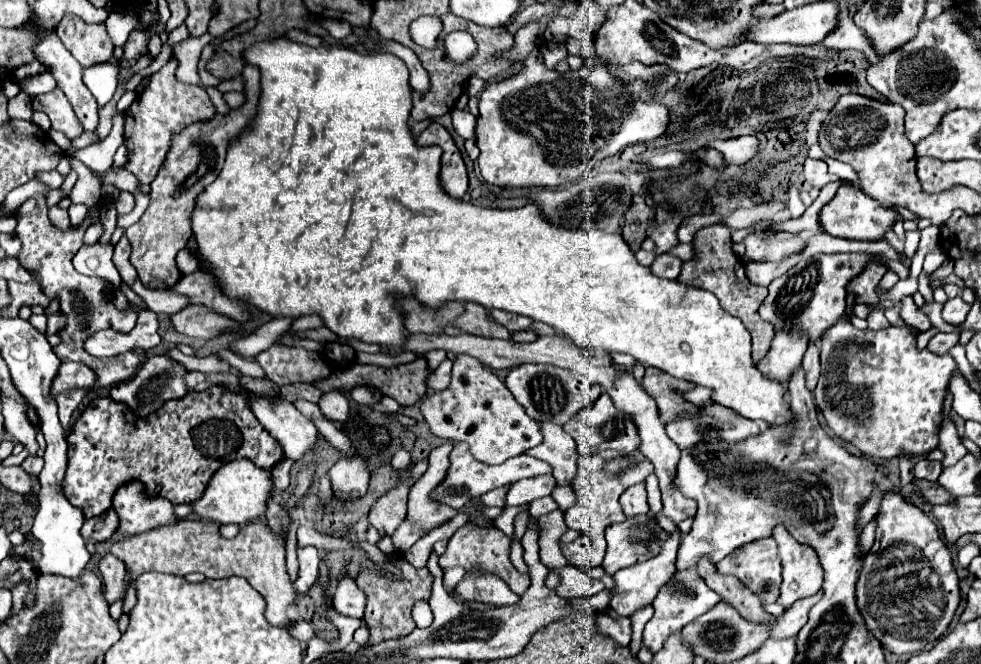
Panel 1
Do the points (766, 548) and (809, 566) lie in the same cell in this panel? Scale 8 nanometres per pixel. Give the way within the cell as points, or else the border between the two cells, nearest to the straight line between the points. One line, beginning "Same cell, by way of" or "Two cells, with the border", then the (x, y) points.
Two cells, with the border (772, 537), (778, 543), (778, 554), (780, 555), (782, 565), (782, 583), (780, 586), (780, 595), (778, 596), (778, 600), (776, 600), (776, 603)

